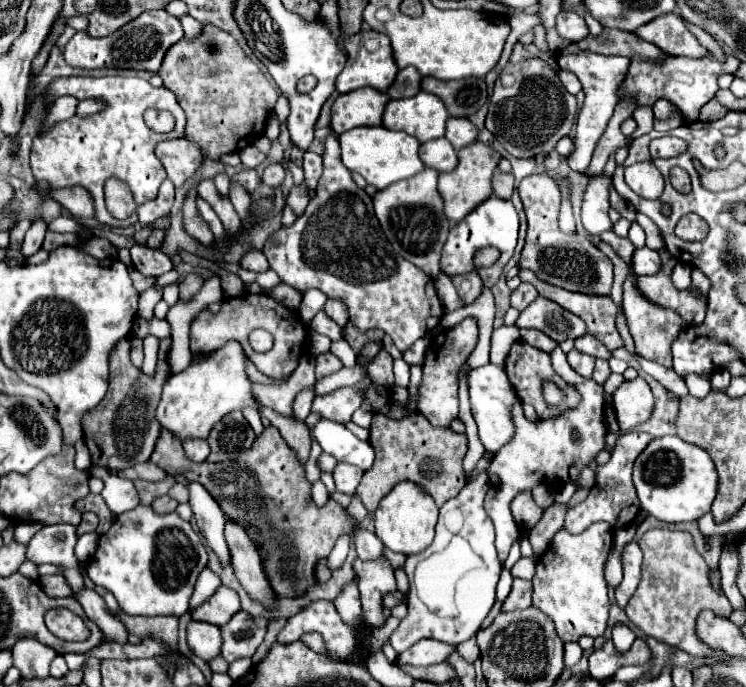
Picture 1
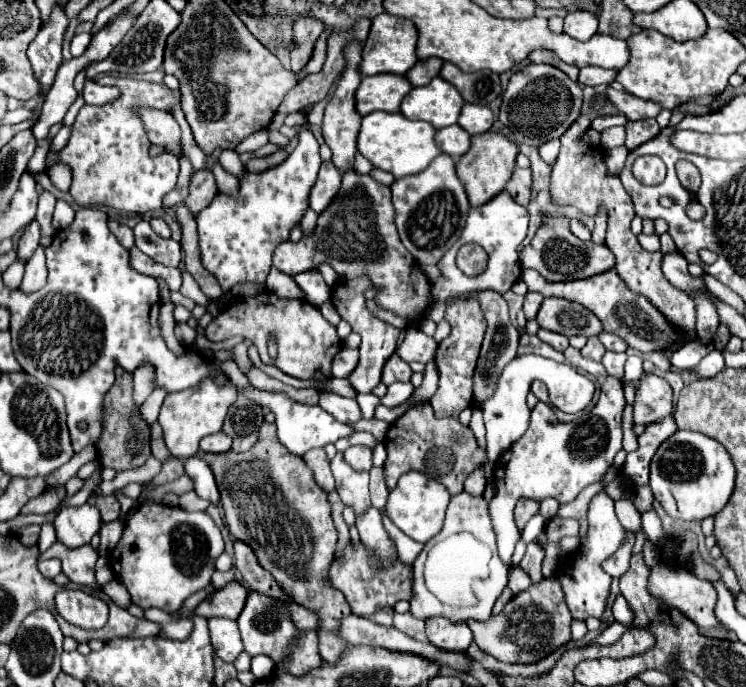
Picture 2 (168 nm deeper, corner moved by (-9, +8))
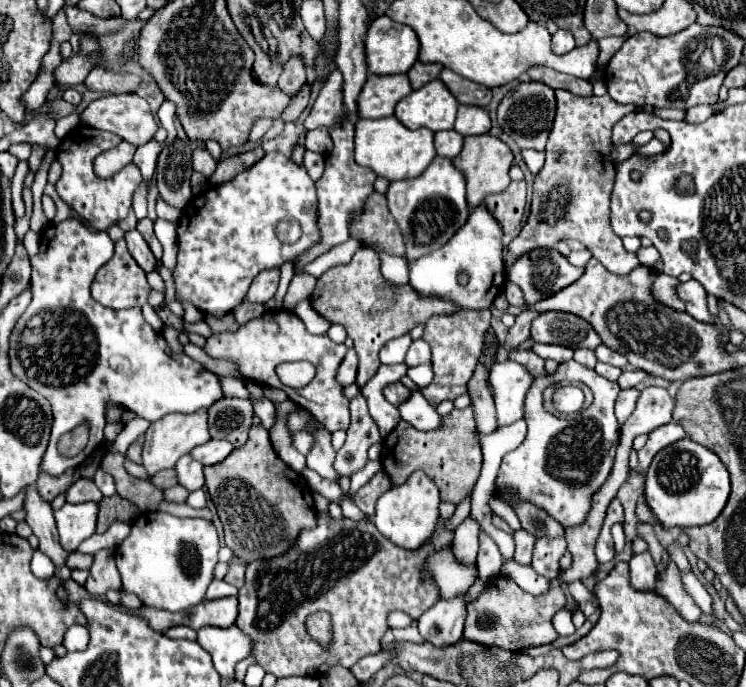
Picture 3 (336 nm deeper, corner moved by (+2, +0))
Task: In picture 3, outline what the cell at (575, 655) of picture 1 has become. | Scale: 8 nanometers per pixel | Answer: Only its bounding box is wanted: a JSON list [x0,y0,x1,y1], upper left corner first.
[552,608,576,636]

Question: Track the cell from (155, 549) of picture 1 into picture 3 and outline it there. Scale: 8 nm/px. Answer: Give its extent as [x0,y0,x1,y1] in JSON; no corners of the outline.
[114,512,220,612]

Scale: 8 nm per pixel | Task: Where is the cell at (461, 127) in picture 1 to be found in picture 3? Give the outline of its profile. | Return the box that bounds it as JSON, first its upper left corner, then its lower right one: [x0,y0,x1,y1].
[454,106,490,136]

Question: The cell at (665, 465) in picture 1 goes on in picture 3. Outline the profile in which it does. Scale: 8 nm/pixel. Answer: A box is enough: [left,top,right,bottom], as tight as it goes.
[646,438,730,530]

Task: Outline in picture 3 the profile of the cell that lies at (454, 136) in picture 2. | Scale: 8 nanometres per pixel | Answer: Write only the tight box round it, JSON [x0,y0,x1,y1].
[434,130,464,158]

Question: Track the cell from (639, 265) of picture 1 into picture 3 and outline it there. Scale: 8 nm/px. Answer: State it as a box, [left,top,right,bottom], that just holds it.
[678,280,714,322]

